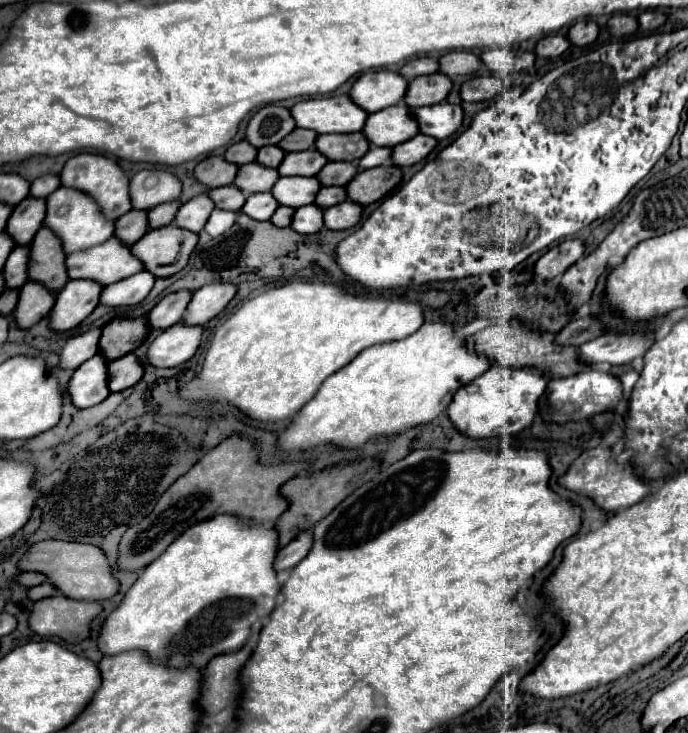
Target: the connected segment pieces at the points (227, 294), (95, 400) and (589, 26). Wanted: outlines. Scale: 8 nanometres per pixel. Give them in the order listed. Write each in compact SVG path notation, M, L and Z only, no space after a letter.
M207 284L195 290L183 316L185 326L203 326L205 322L221 314L227 302L235 296L235 292L237 286L233 284Z
M95 354L95 358L83 362L83 366L73 372L67 392L71 402L81 410L103 402L111 394L107 390L107 364L101 354Z
M579 20L567 32L567 40L575 46L593 44L597 36L599 36L599 26L593 20Z

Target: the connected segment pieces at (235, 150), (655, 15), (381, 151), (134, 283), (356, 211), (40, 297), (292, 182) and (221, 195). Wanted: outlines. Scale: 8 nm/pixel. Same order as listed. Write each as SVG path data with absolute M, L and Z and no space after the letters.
M241 140L241 142L233 144L233 146L229 146L229 150L225 152L225 156L223 156L223 158L225 158L227 162L231 162L231 164L243 166L243 164L255 162L255 158L257 158L257 150L255 150L249 142Z
M657 10L641 12L641 14L637 16L639 30L643 30L643 32L653 32L653 30L657 30L665 20L667 20L667 16L665 16L663 12L657 12Z
M371 146L367 150L367 154L357 162L357 168L359 170L367 170L367 168L375 168L375 166L387 164L391 160L389 154L391 154L389 148L375 148L375 146Z
M147 270L133 274L131 278L125 278L123 282L105 286L99 296L99 304L111 306L111 308L135 306L147 298L147 294L153 288L153 282L155 282L155 278L151 278L151 274L147 274Z
M349 200L335 204L327 210L323 210L323 220L329 230L347 230L353 228L361 218L361 206L351 204Z
M27 282L19 288L19 302L13 310L15 324L21 330L27 330L35 326L41 318L45 318L51 310L51 304L55 304L55 294L47 294L43 286L35 286L33 282Z
M279 178L271 188L271 194L281 206L301 208L313 204L319 188L321 184L317 178Z
M233 184L231 186L221 186L221 188L215 188L209 192L211 200L215 202L215 208L221 208L221 210L233 210L233 212L239 212L243 208L243 202L245 202L245 194L241 190L235 190Z

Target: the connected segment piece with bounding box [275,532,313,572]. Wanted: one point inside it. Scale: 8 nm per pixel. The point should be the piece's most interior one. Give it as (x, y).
(292, 554)

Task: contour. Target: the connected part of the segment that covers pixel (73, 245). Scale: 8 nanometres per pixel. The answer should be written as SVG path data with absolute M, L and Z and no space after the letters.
M57 188L51 196L47 196L45 204L47 204L47 212L45 212L43 226L49 228L61 240L65 256L79 252L79 250L93 248L111 238L111 230L115 222L107 222L107 218L99 214L99 208L95 206L95 202L91 202L91 198L87 198L85 194L79 194L77 190Z

